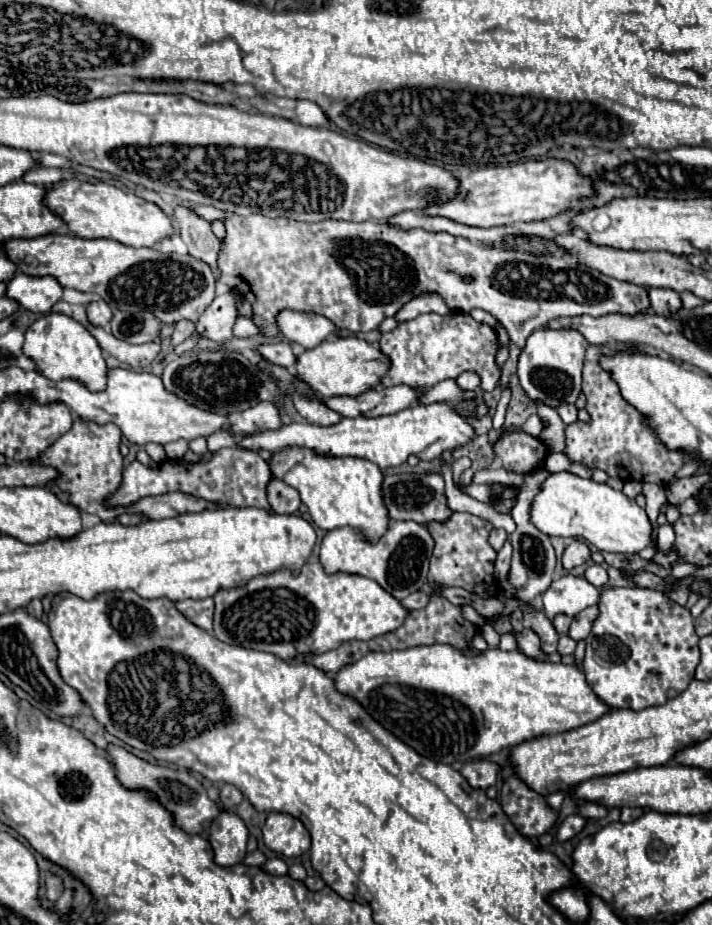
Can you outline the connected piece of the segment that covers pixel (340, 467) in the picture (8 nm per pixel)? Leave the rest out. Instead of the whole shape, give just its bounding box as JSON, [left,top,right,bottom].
[267,447,389,541]

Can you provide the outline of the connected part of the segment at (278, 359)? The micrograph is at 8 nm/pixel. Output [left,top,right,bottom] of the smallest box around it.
[257,341,297,367]

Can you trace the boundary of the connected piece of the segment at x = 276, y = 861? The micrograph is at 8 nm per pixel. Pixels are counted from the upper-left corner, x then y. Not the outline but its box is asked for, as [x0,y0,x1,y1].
[263,857,287,875]

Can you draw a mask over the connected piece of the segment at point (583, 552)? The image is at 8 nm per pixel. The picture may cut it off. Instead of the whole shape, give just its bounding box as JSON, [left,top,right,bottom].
[563,541,591,569]

